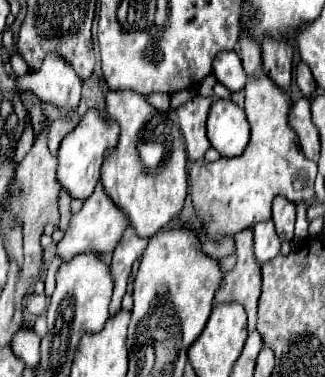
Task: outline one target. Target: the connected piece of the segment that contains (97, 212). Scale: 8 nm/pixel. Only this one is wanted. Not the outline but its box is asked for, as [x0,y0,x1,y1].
[56,184,128,262]

